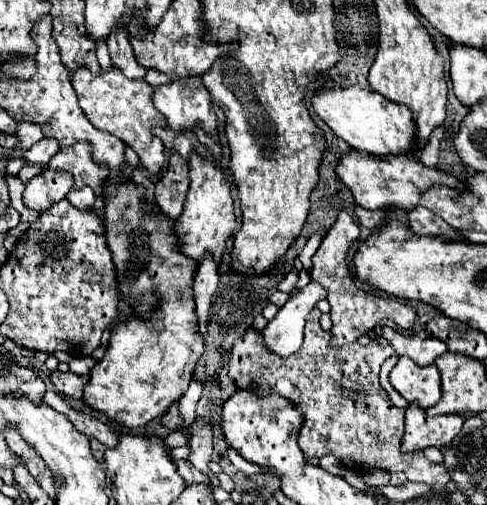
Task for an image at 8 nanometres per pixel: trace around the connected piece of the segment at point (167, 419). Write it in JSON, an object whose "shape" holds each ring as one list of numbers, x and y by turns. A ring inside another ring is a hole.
{"shape":[[173,403,173,407,167,411,167,415,163,417,163,425,169,427,169,429,181,429,183,425,183,419,179,415,179,409,177,409,177,403]]}

